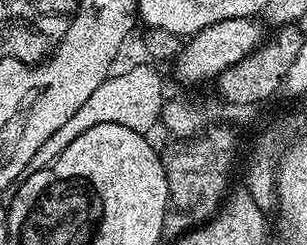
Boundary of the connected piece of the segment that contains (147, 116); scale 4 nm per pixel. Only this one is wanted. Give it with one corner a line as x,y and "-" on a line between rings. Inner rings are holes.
138,65
120,75
115,75
113,74
104,79
102,85
98,85
90,93
89,100
57,132
52,133
42,143
37,153
34,153
33,157
30,157
27,161
27,165
21,173
21,178
30,177
31,174
38,173
46,165
50,165
50,161
58,157
58,154
62,153
62,150
66,149
67,145
70,145
75,138
80,137
87,129
92,129
96,125
123,125
126,129
133,129
134,132
143,135
149,134
148,131
154,127
157,128
161,109
166,100
166,93
164,93
159,73
148,65

